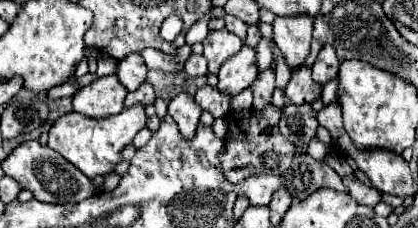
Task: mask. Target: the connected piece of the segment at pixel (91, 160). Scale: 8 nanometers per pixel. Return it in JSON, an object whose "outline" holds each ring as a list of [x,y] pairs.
{"outline":[[[136,105],[136,109],[124,109],[118,115],[104,117],[104,119],[92,119],[78,113],[66,113],[58,117],[50,129],[48,147],[58,151],[64,159],[68,159],[74,167],[78,167],[86,177],[94,179],[96,175],[108,175],[114,171],[114,167],[122,161],[122,149],[132,143],[134,135],[146,127],[146,113],[142,105]]]}

